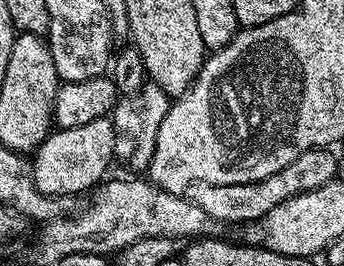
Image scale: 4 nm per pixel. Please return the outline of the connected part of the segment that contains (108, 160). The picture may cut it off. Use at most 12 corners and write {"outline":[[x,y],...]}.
{"outline":[[115,126],[60,128],[33,152],[41,194],[78,197],[108,175]]}

